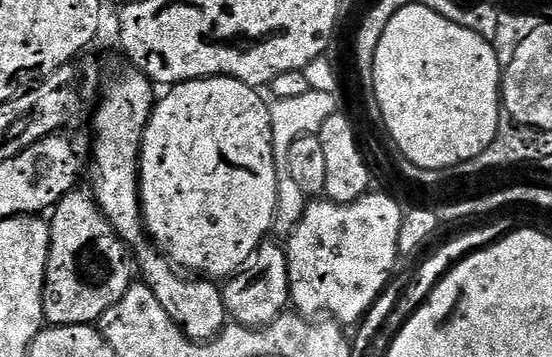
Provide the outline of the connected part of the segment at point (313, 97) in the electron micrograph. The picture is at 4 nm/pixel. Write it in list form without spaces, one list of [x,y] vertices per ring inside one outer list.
[[[310,91],[300,95],[298,98],[273,99],[268,104],[270,110],[270,126],[272,127],[272,145],[276,155],[276,173],[278,174],[278,202],[276,203],[276,223],[277,229],[281,228],[284,234],[291,233],[298,221],[304,217],[306,198],[302,194],[302,189],[290,178],[290,166],[288,165],[288,155],[290,146],[298,142],[298,138],[303,136],[315,136],[320,131],[322,122],[326,118],[337,115],[337,97],[331,92]]]

